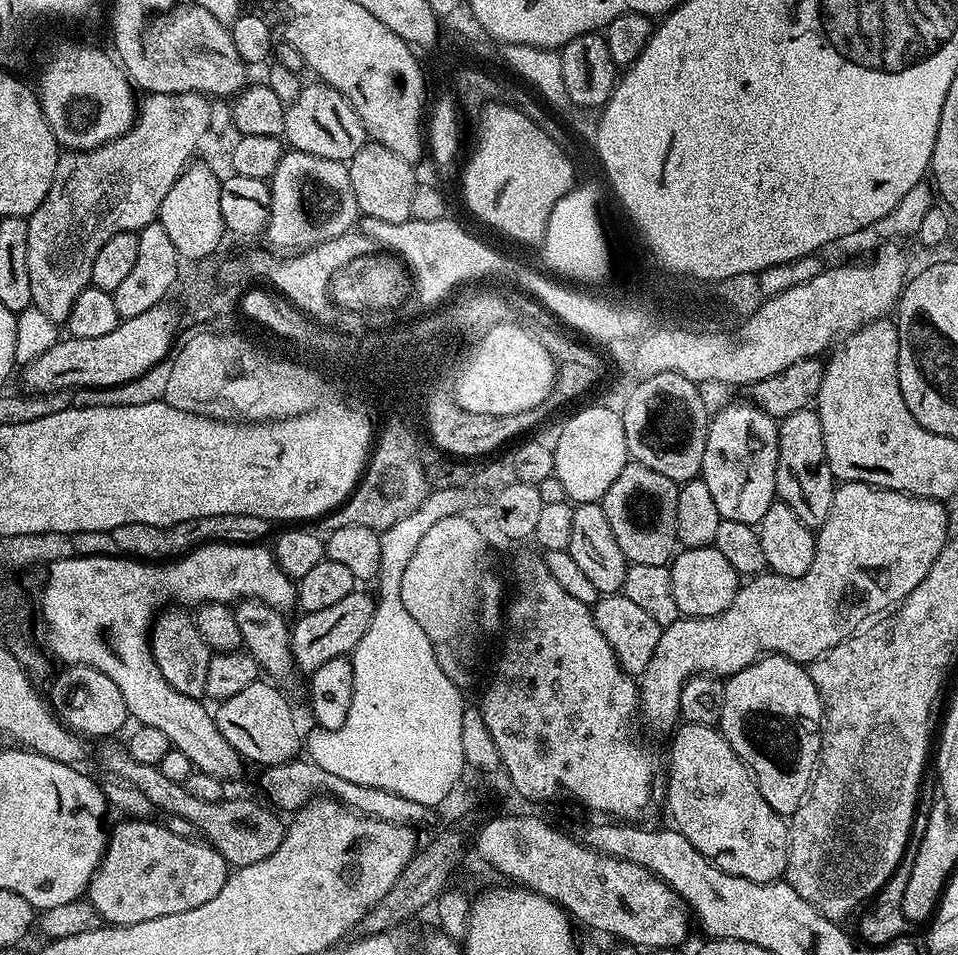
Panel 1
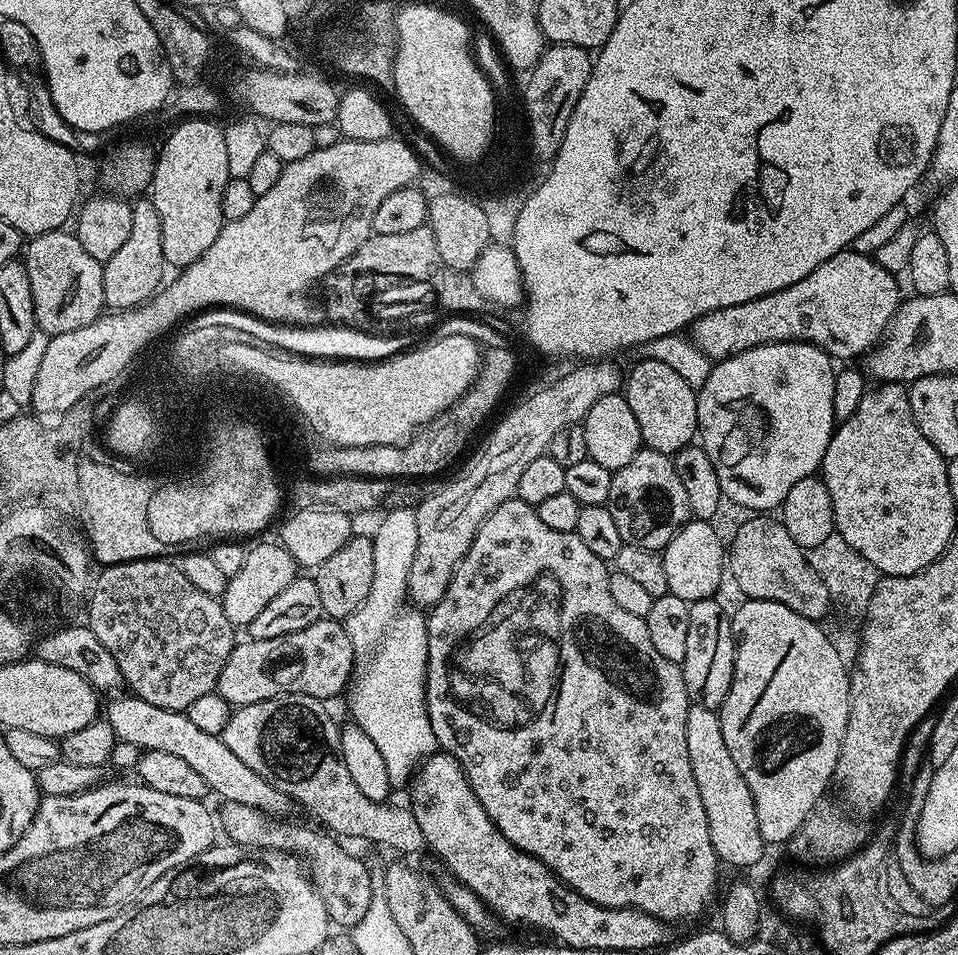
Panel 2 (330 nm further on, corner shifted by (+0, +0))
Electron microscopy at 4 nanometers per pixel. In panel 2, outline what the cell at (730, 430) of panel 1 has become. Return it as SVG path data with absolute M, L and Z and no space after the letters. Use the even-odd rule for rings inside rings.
M801 340L754 346L713 363L710 378L697 391L696 401L702 447L710 454L714 470L718 470L725 501L733 500L738 507L749 508L747 511L752 514L768 514L773 511L771 508L783 505L786 494L802 478L821 471L826 446L830 446L830 438L838 427L834 414L837 369L832 364L833 357L817 344Z

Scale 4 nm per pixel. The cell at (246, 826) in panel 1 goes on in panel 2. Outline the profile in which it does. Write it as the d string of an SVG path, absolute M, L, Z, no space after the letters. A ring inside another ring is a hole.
M224 802L219 805L218 824L229 841L239 844L245 850L263 850L265 853L284 852L310 865L314 877L316 892L328 908L328 919L337 929L351 930L362 922L370 898L374 891L372 876L368 868L356 856L351 856L343 848L335 835L325 831L307 828L304 824L275 824L276 820L266 812L260 812L254 806L242 806L242 802Z

